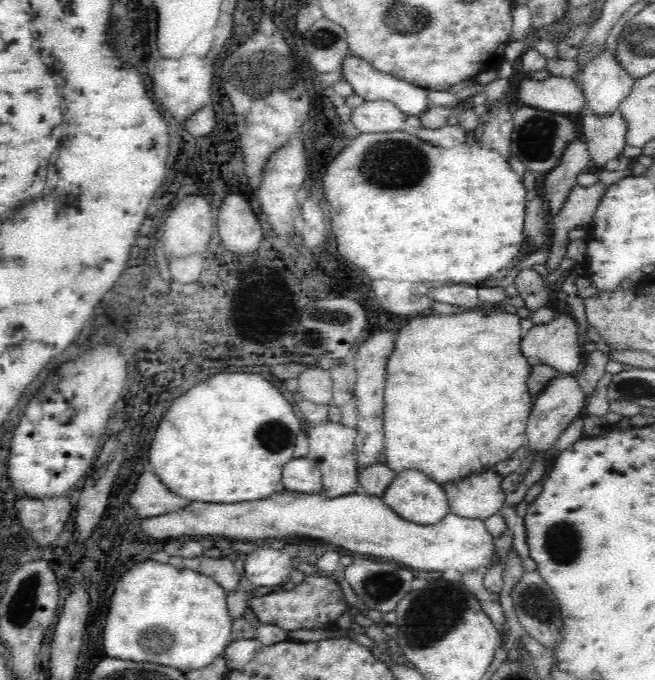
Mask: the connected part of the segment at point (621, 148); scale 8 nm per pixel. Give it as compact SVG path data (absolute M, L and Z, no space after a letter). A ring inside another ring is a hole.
M619 110L600 118L584 112L580 131L590 155L590 171L597 171L607 162L628 151L625 143L627 124Z

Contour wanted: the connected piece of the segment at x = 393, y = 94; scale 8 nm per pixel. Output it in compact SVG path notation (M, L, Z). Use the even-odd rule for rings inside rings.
M348 54L341 62L341 72L343 78L352 86L355 94L362 96L366 101L375 101L378 99L392 101L402 112L407 115L419 117L430 103L427 100L427 89L421 86L406 82L401 78L396 78L376 70L369 62L352 54Z

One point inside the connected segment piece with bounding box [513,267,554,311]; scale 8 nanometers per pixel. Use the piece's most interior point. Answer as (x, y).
(532, 287)

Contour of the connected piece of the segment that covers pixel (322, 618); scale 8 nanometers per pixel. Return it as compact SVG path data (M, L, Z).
M316 573L306 574L301 583L288 591L271 591L262 596L254 596L247 601L247 607L261 623L276 625L287 631L298 628L337 630L338 617L349 610L342 589L334 577L320 576Z

